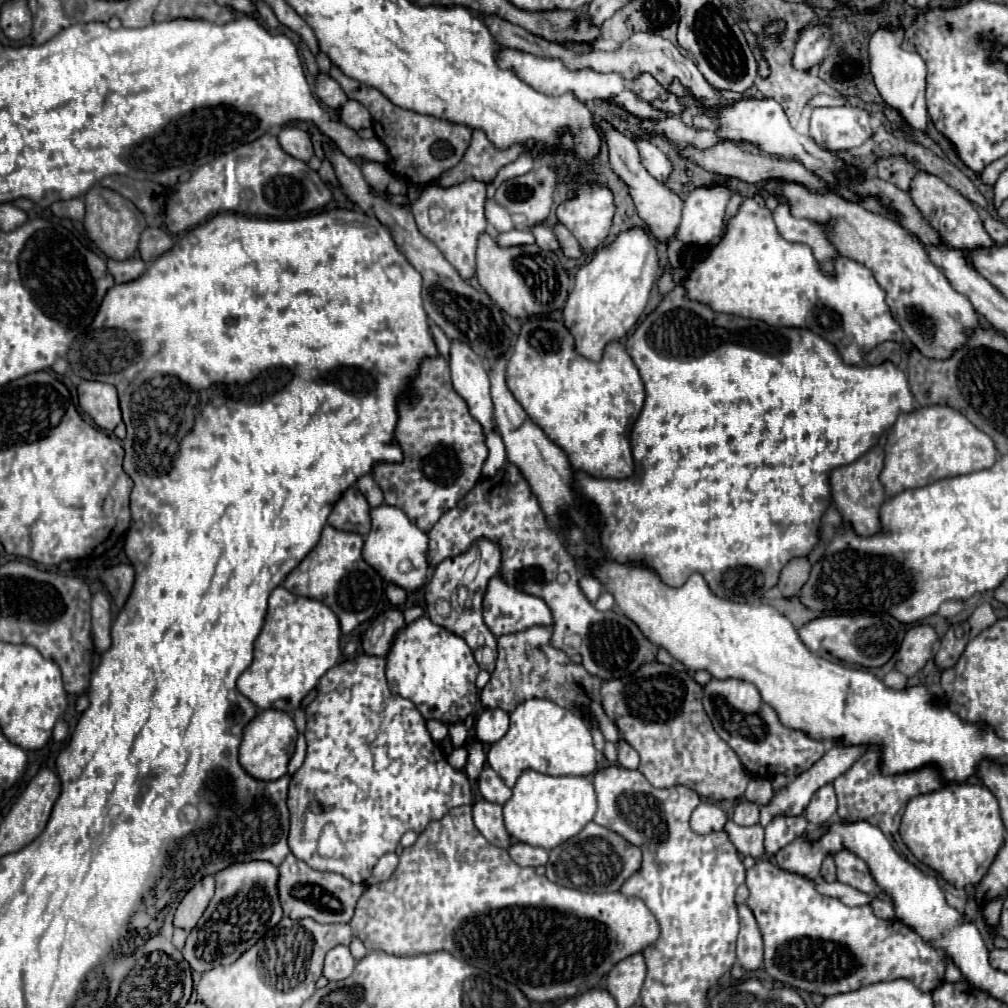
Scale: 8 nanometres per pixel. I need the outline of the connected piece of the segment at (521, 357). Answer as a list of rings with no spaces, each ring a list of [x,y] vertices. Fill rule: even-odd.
[[[547,314],[531,316],[521,324],[517,342],[507,362],[507,384],[527,416],[567,454],[575,470],[583,470],[595,478],[627,478],[633,474],[633,456],[627,442],[629,436],[625,432],[629,432],[627,426],[635,424],[643,408],[645,388],[631,356],[619,342],[609,342],[603,350],[603,358],[593,362],[575,352],[573,334],[563,320],[555,320]]]

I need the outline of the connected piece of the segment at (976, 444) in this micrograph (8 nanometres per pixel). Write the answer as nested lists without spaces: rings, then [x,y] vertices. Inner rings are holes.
[[[927,406],[907,414],[899,414],[897,422],[889,430],[885,444],[885,466],[879,474],[885,494],[891,498],[909,488],[921,488],[935,480],[971,474],[975,470],[991,468],[997,458],[993,440],[975,428],[959,410],[949,406]],[[931,458],[931,466],[927,464]],[[931,470],[931,478],[929,478]]]

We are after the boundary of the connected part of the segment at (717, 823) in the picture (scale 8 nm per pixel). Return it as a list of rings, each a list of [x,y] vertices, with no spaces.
[[[701,802],[691,814],[691,830],[697,834],[709,834],[715,830],[723,830],[727,822],[725,812],[713,802]]]

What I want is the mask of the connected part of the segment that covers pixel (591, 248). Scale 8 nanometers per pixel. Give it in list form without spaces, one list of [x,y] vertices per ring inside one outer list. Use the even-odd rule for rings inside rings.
[[[597,182],[581,184],[571,198],[567,198],[565,202],[561,202],[557,206],[557,220],[571,230],[571,234],[577,238],[577,242],[581,246],[581,252],[585,252],[585,254],[593,254],[603,244],[603,240],[609,234],[613,216],[615,216],[613,192],[607,186],[601,186]]]

